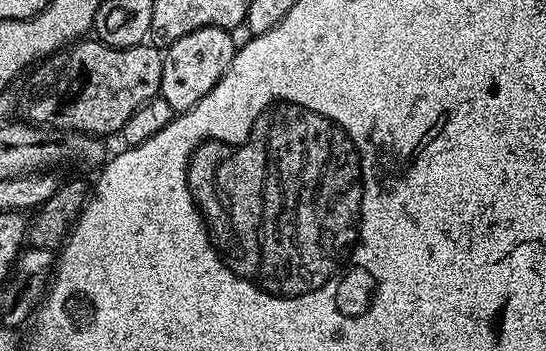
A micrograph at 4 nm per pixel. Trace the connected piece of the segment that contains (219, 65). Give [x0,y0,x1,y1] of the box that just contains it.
[159,27,235,114]

